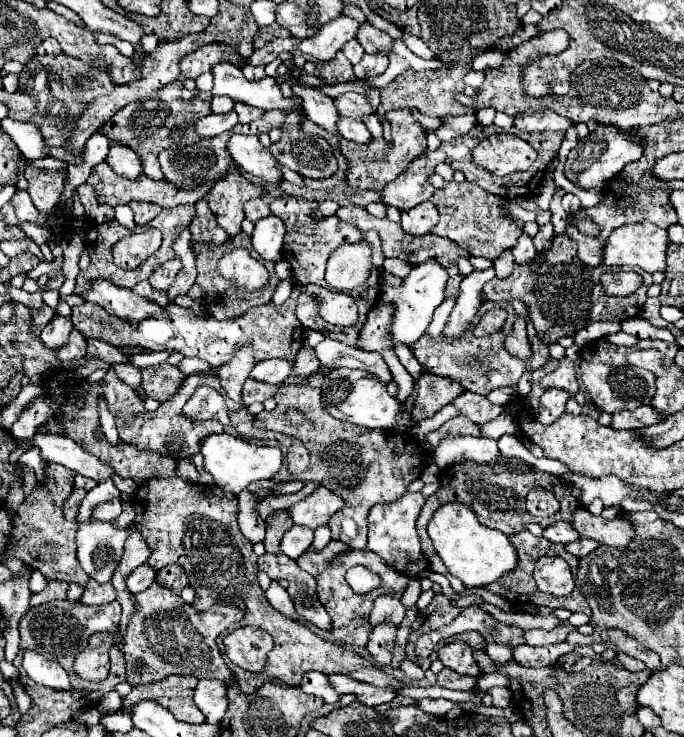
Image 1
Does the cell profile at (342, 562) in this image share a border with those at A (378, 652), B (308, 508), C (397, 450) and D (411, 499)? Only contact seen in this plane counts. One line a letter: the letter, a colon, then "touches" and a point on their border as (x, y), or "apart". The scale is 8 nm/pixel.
A: touches (368, 637)
B: apart
C: touches (356, 548)
D: touches (387, 565)

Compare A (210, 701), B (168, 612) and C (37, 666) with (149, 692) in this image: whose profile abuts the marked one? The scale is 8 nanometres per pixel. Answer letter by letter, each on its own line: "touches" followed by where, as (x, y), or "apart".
A: touches (196, 704)
B: touches (165, 677)
C: apart

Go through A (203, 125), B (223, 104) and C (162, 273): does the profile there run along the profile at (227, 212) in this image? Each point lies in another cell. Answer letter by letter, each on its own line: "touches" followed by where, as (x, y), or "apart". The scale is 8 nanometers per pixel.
A: apart
B: apart
C: apart

